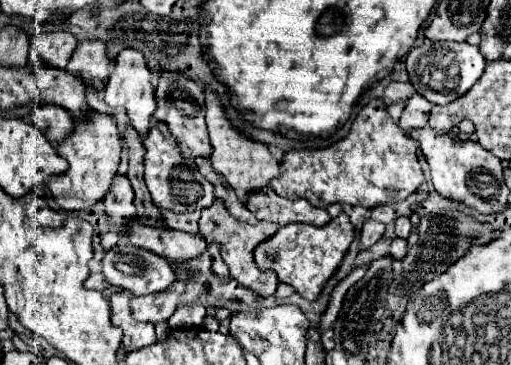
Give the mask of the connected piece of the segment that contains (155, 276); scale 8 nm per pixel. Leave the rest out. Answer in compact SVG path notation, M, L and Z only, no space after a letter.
M129 243L117 245L113 249L109 249L103 257L103 275L111 285L119 285L127 291L131 291L133 295L143 295L143 293L155 293L155 291L163 291L173 283L173 267L167 259L161 259L159 255L153 255L151 251L139 249L139 247L131 247Z

